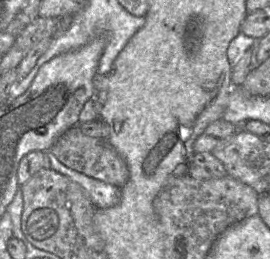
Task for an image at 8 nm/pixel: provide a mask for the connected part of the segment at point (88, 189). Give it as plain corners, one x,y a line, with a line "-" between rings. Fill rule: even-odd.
50,150
51,168
79,184
97,209
115,206
121,198
121,188
106,183
63,164

